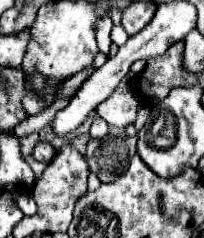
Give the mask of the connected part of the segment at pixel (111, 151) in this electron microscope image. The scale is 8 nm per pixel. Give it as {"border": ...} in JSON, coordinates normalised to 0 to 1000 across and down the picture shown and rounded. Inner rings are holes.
{"border":[[[515,567],[505,584],[436,584],[426,601],[426,693],[436,718],[485,744],[495,769],[544,769],[603,735],[662,651],[672,576],[623,567]]]}

